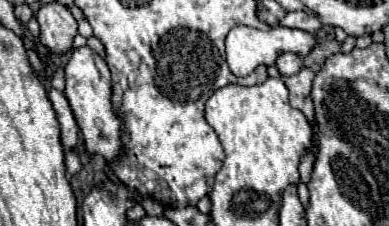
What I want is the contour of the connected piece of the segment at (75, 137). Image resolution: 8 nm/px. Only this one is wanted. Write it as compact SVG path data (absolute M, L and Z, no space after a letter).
M51 89L49 91L49 101L57 113L57 121L59 121L59 129L61 129L61 145L65 149L75 149L79 143L79 127L75 123L75 117L71 113L71 107L65 99L63 91Z

